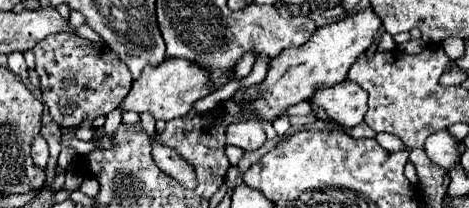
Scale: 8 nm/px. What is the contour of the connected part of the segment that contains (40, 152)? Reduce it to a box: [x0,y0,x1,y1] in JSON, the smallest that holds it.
[31,136,49,170]

